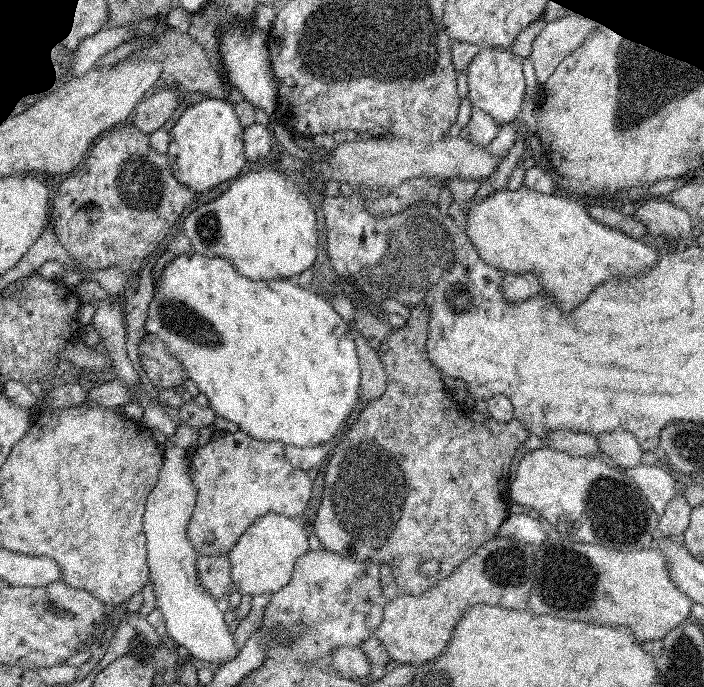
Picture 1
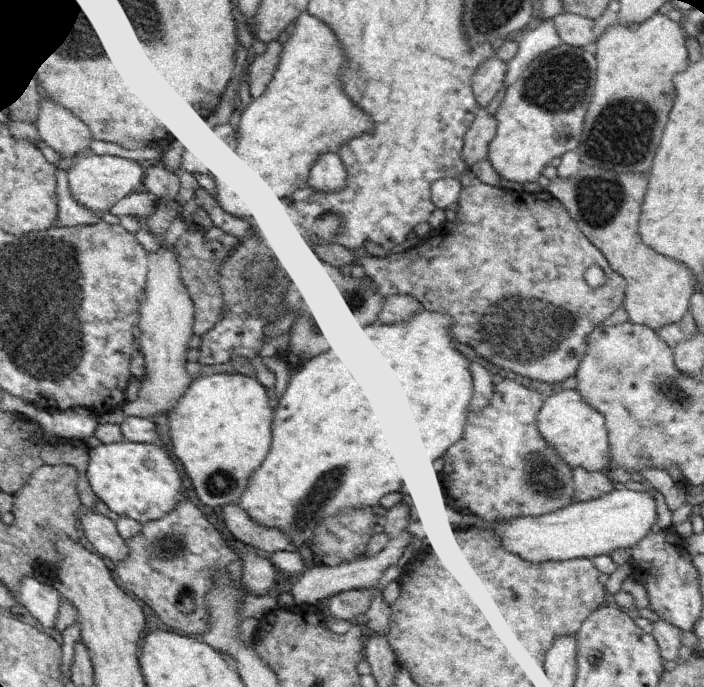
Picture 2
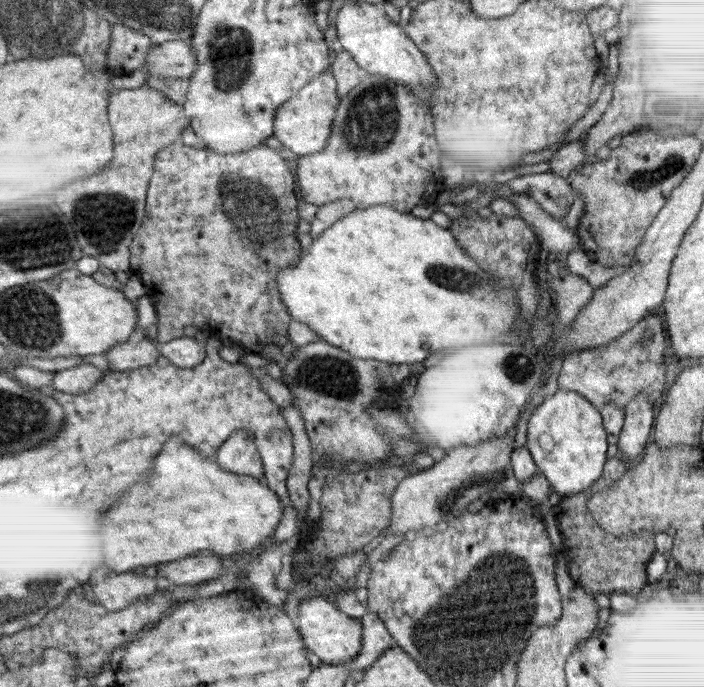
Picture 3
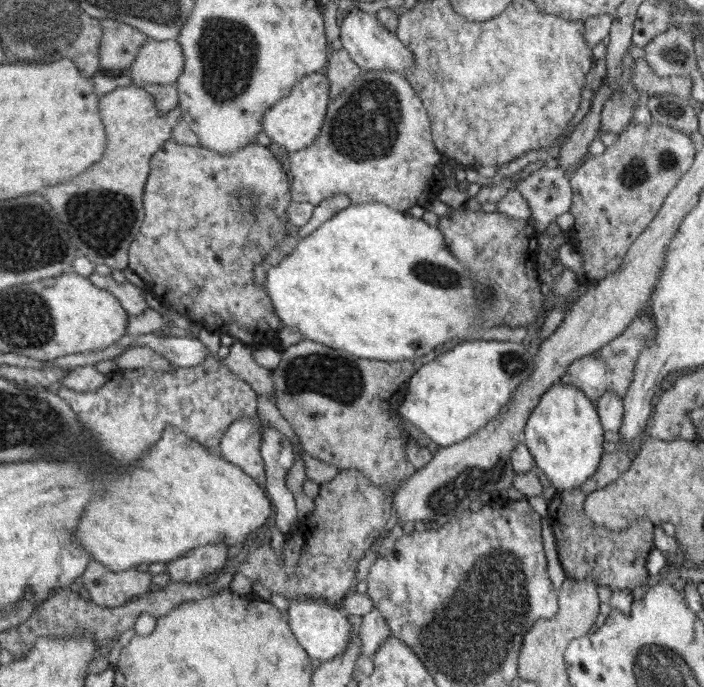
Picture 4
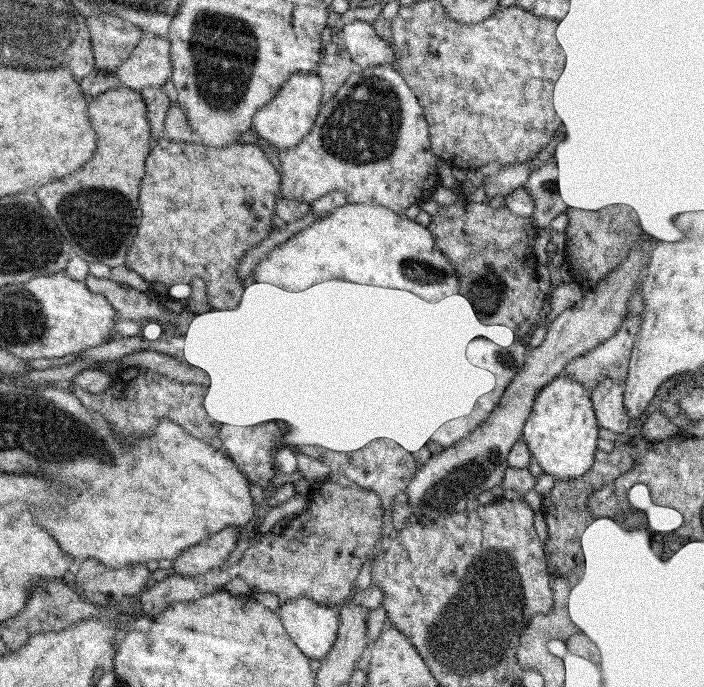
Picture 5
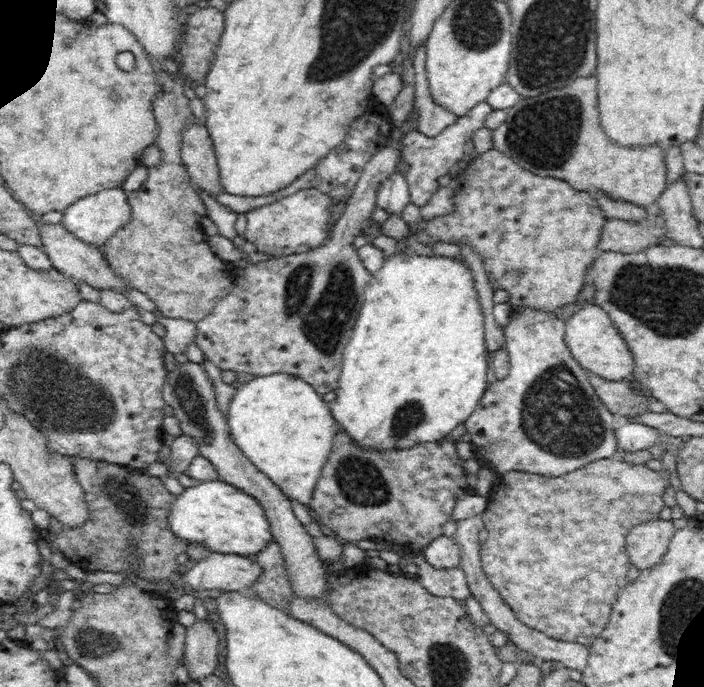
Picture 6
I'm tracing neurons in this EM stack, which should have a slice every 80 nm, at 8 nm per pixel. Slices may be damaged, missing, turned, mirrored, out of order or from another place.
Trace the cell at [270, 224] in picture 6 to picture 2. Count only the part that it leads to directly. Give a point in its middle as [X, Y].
[327, 176]

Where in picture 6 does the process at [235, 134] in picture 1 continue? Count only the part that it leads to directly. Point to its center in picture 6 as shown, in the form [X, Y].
[216, 516]

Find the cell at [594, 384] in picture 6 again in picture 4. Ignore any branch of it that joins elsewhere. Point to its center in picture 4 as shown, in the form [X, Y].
[343, 70]

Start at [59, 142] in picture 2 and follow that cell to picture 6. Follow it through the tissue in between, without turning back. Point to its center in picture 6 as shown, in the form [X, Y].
[83, 264]

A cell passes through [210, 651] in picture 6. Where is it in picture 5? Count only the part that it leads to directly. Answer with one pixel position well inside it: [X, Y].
[700, 404]

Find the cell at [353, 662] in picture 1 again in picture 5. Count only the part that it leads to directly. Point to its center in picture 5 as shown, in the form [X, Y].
[151, 66]

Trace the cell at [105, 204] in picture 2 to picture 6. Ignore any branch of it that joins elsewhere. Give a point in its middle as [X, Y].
[93, 220]

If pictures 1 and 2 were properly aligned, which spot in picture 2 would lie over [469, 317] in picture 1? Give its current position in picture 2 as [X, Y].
[348, 216]

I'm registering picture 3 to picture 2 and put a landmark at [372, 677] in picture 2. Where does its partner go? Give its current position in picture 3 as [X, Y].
[612, 142]

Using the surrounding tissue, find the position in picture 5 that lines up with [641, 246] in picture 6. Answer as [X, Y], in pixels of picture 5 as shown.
[176, 95]

